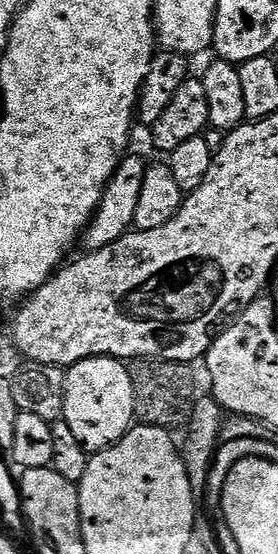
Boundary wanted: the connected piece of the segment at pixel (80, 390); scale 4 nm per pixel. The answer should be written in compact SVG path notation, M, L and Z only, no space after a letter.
M96 357L74 363L72 367L66 368L66 373L65 409L62 419L69 425L69 429L73 429L77 441L81 441L81 445L88 453L103 451L114 443L118 443L136 422L133 381L127 372L127 363L117 359Z

